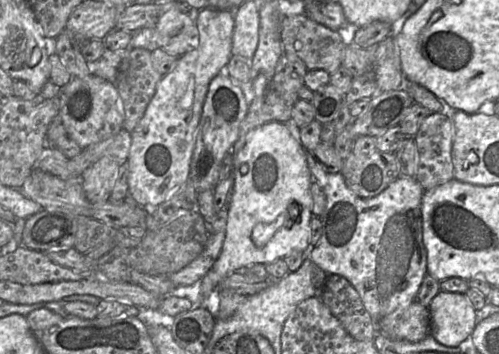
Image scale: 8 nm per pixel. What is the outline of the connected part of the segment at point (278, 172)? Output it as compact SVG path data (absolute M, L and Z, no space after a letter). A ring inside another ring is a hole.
M272 121L251 130L247 134L245 146L234 157L234 172L229 177L234 178L234 185L221 254L200 281L189 286L177 287L172 292L176 297L189 299L193 309L202 307L211 292L217 289L229 274L245 270L251 265L267 264L283 259L293 251L307 253L310 249L313 177L306 161L305 149L291 135L284 123ZM291 203L299 204L302 209L300 217L294 221L289 218L287 211Z

